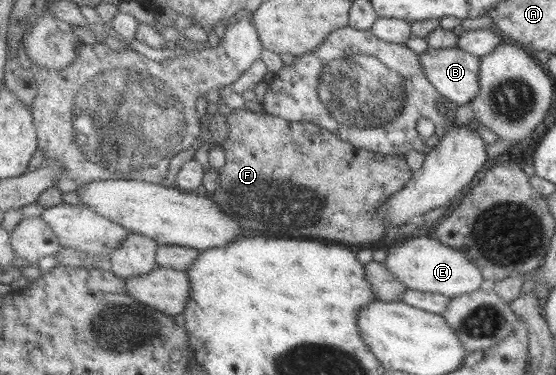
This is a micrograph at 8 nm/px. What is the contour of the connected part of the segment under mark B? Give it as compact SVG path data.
M456 46L445 49L427 47L418 55L418 60L426 80L446 100L459 106L476 98L478 94L478 56L468 54Z

